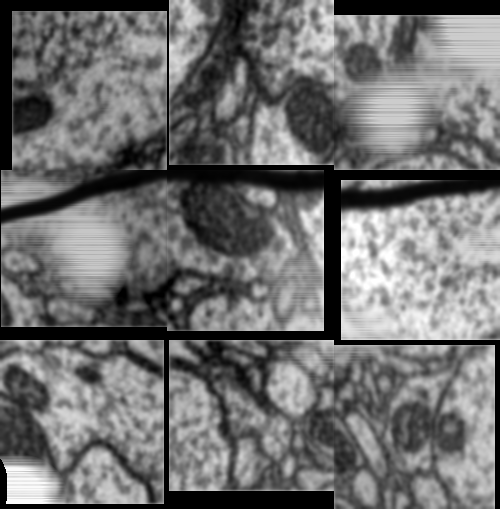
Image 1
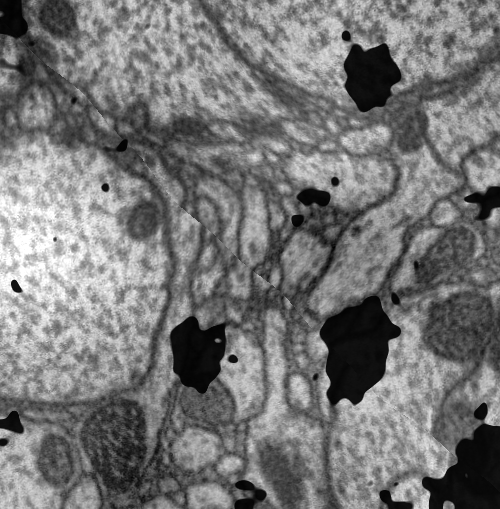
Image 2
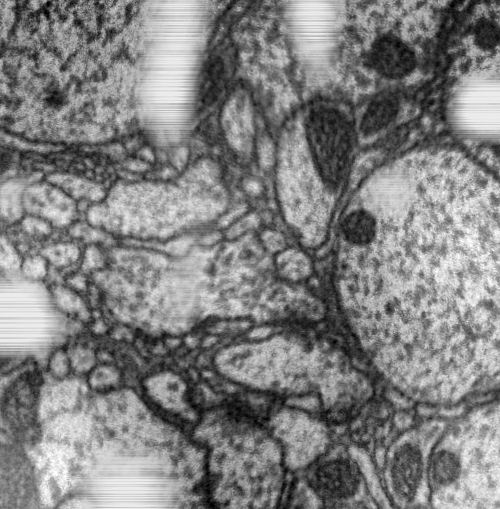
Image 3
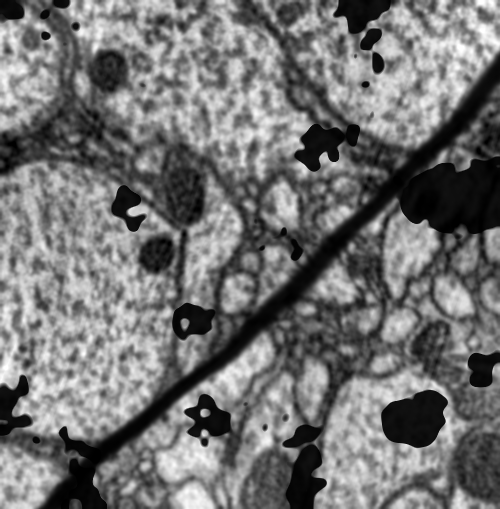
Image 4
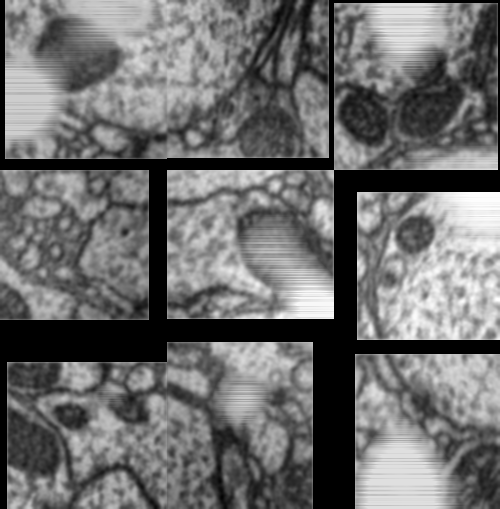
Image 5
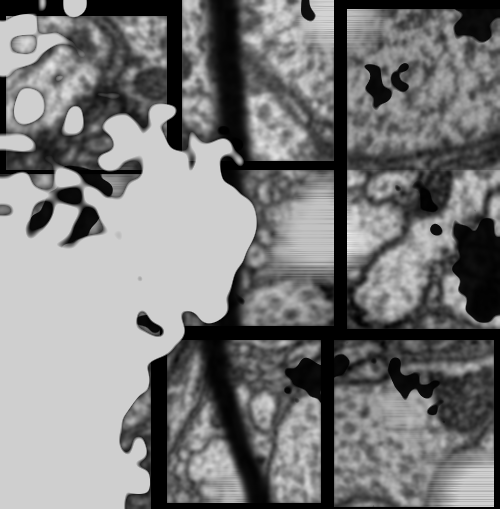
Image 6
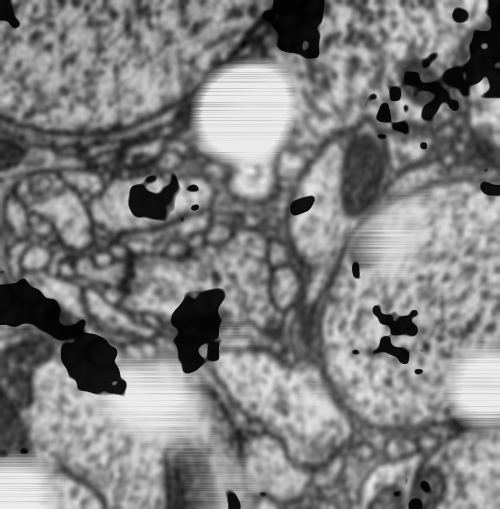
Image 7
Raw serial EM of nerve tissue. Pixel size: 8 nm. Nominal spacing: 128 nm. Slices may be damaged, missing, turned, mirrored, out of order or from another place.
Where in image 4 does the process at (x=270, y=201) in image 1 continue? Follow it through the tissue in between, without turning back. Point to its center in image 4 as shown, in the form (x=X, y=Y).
(x=237, y=286)

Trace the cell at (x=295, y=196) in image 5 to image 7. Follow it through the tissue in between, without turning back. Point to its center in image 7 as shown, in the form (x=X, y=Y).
(x=279, y=255)

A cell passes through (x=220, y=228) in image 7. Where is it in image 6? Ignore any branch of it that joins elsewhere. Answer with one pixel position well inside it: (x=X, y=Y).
(x=255, y=257)

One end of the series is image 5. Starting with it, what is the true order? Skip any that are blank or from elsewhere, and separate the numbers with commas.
5, 1, 3, 7, 4, 6, 2

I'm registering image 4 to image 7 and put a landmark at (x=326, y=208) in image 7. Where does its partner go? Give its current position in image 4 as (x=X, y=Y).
(x=215, y=212)

